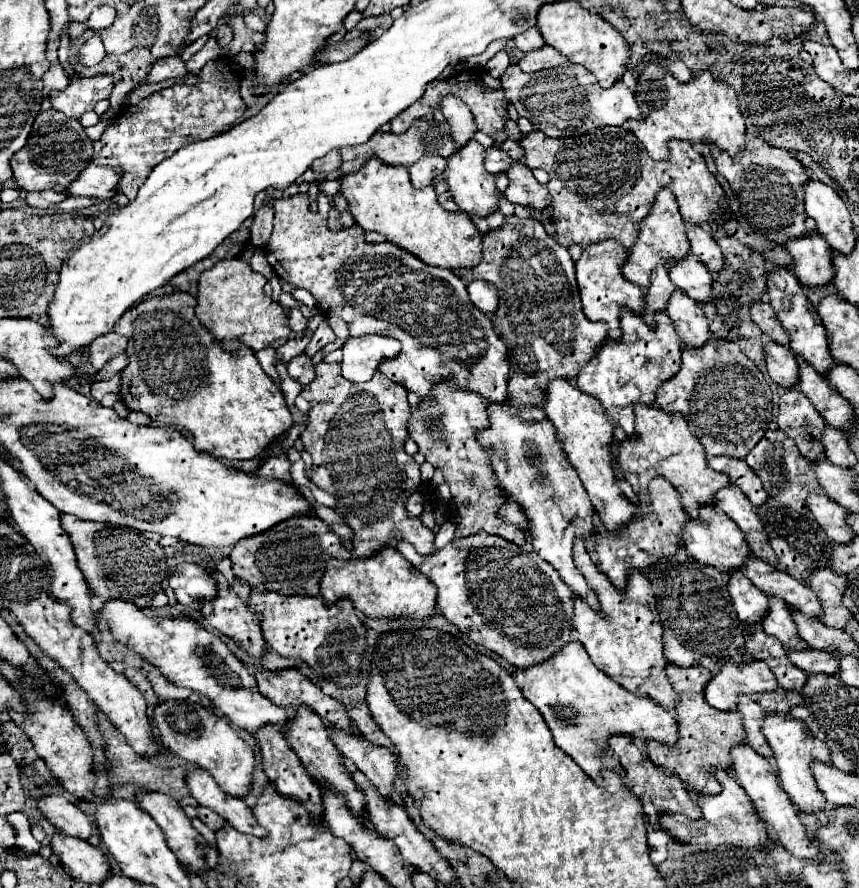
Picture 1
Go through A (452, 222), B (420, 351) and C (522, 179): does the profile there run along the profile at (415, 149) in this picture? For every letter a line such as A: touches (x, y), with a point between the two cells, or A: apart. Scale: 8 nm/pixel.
A: touches (380, 161)
B: apart
C: apart

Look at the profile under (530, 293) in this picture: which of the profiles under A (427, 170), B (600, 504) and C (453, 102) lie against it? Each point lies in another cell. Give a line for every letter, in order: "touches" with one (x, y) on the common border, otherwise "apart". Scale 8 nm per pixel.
A: apart
B: touches (549, 381)
C: apart

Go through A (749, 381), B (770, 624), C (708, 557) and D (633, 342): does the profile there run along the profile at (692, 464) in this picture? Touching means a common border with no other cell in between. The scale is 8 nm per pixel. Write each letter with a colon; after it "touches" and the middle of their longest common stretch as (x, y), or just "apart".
A: touches (687, 424)
B: apart
C: touches (698, 509)
D: touches (634, 415)

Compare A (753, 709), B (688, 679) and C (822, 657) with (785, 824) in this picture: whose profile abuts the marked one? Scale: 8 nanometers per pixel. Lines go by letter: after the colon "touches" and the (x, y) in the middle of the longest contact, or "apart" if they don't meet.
A: touches (756, 751)
B: touches (729, 752)
C: apart

